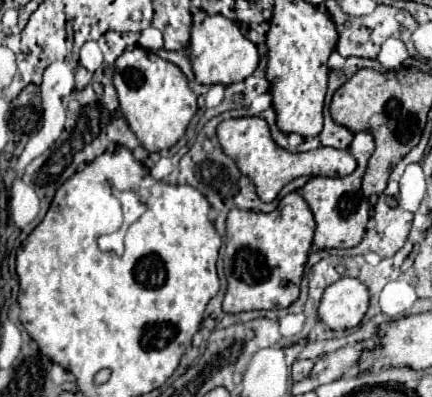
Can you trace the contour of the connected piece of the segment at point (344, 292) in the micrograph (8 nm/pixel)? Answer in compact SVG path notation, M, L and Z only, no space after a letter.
M343 277L329 285L321 297L317 317L333 331L357 327L367 313L369 291L353 277Z

